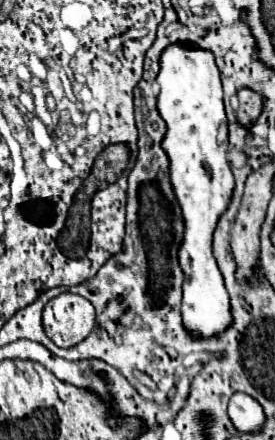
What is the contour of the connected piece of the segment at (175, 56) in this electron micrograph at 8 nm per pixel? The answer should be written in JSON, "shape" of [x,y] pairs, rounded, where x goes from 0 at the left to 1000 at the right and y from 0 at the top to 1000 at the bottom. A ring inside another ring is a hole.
{"shape":[[[698,98],[611,102],[582,125],[567,193],[582,198],[567,243],[611,289],[589,334],[618,361],[618,411],[669,498],[669,543],[647,570],[647,598],[669,616],[662,720],[684,752],[756,766],[807,757],[844,734],[836,680],[771,580],[771,530],[800,489],[829,475],[851,434],[851,398],[822,352],[829,275],[778,125]]]}

